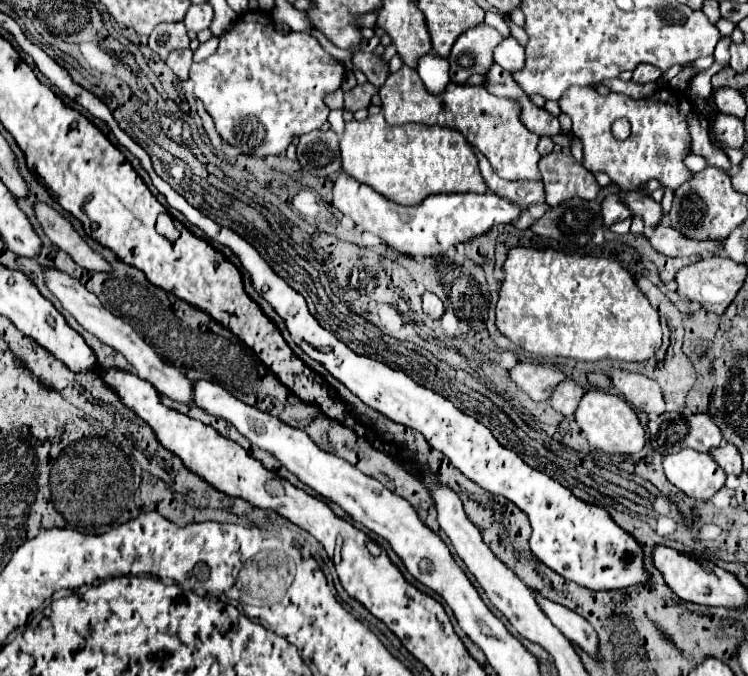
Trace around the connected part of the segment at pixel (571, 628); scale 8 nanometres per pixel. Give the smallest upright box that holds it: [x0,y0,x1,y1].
[534,591,598,657]

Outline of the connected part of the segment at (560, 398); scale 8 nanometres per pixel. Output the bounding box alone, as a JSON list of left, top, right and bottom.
[550,379,584,417]

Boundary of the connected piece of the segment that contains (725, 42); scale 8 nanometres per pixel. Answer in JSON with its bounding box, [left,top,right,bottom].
[714,37,732,65]

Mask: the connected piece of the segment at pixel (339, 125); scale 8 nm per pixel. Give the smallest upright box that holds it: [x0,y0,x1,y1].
[328,110,345,135]

